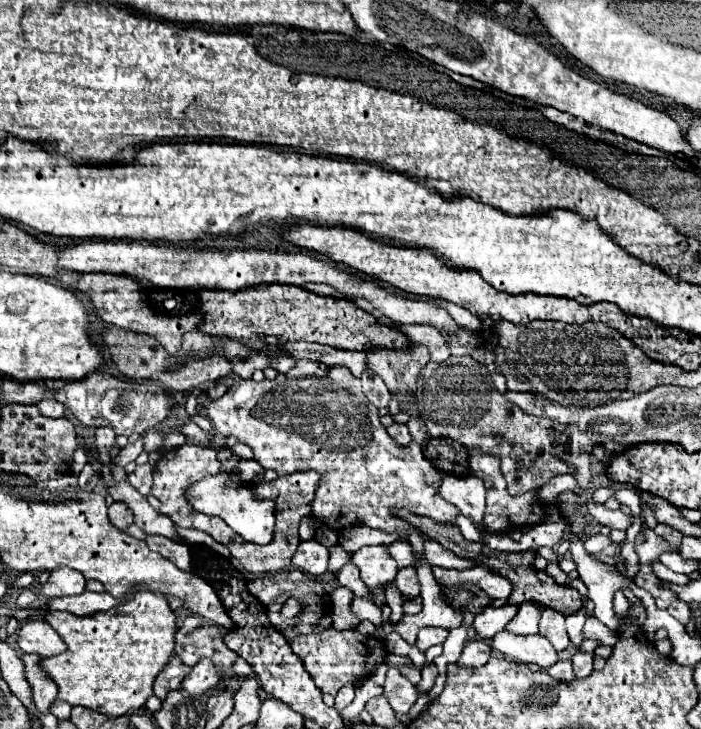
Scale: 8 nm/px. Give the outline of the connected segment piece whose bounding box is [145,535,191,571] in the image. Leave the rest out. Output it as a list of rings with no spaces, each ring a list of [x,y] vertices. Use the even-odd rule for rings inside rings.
[[[149,535],[145,539],[149,543],[149,547],[161,555],[165,555],[167,559],[171,559],[179,569],[183,571],[191,571],[191,553],[187,545],[181,545],[177,541],[165,539],[163,535]]]

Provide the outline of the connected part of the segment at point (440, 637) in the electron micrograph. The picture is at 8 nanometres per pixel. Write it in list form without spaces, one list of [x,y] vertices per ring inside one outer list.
[[[433,627],[421,629],[419,635],[417,635],[417,649],[419,649],[419,651],[427,651],[431,645],[445,643],[447,633],[449,633],[447,629],[433,629]]]

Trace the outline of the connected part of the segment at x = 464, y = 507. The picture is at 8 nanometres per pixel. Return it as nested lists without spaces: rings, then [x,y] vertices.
[[[445,477],[439,493],[449,499],[463,515],[467,515],[477,529],[481,531],[481,539],[485,539],[487,529],[481,525],[485,517],[485,487],[481,479],[475,477]]]

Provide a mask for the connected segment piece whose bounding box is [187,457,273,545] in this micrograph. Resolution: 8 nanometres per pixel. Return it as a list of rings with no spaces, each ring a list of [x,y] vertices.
[[[231,457],[229,461],[225,461],[223,471],[217,477],[205,477],[205,479],[193,483],[187,489],[187,499],[193,505],[193,509],[207,513],[207,515],[221,517],[245,541],[265,545],[273,539],[273,505],[269,501],[253,499],[249,489],[239,487],[241,479],[237,477],[237,459],[239,457]]]

